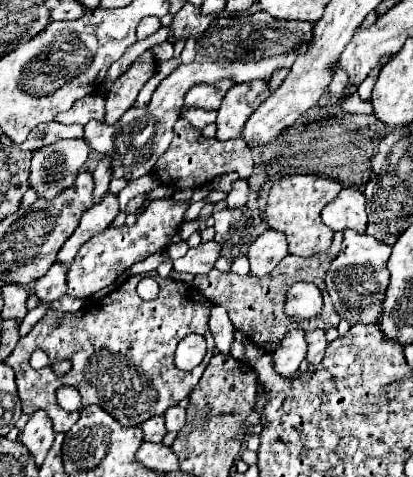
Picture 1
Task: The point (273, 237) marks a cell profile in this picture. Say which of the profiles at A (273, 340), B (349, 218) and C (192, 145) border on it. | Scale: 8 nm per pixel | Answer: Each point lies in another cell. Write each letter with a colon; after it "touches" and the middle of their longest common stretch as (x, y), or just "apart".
A: touches (264, 275)
B: apart
C: apart

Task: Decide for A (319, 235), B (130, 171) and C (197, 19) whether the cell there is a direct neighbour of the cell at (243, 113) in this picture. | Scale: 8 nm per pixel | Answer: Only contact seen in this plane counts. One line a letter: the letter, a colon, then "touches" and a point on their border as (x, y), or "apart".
A: apart
B: touches (250, 80)
C: apart

